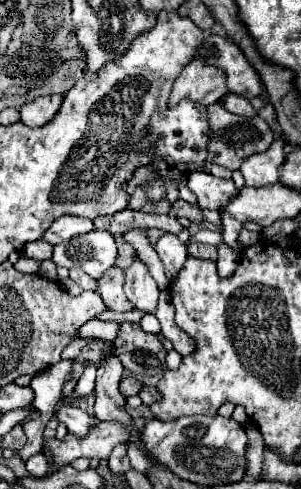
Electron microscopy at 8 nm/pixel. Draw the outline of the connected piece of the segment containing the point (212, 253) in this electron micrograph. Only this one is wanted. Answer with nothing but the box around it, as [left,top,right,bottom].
[187,243,217,259]

